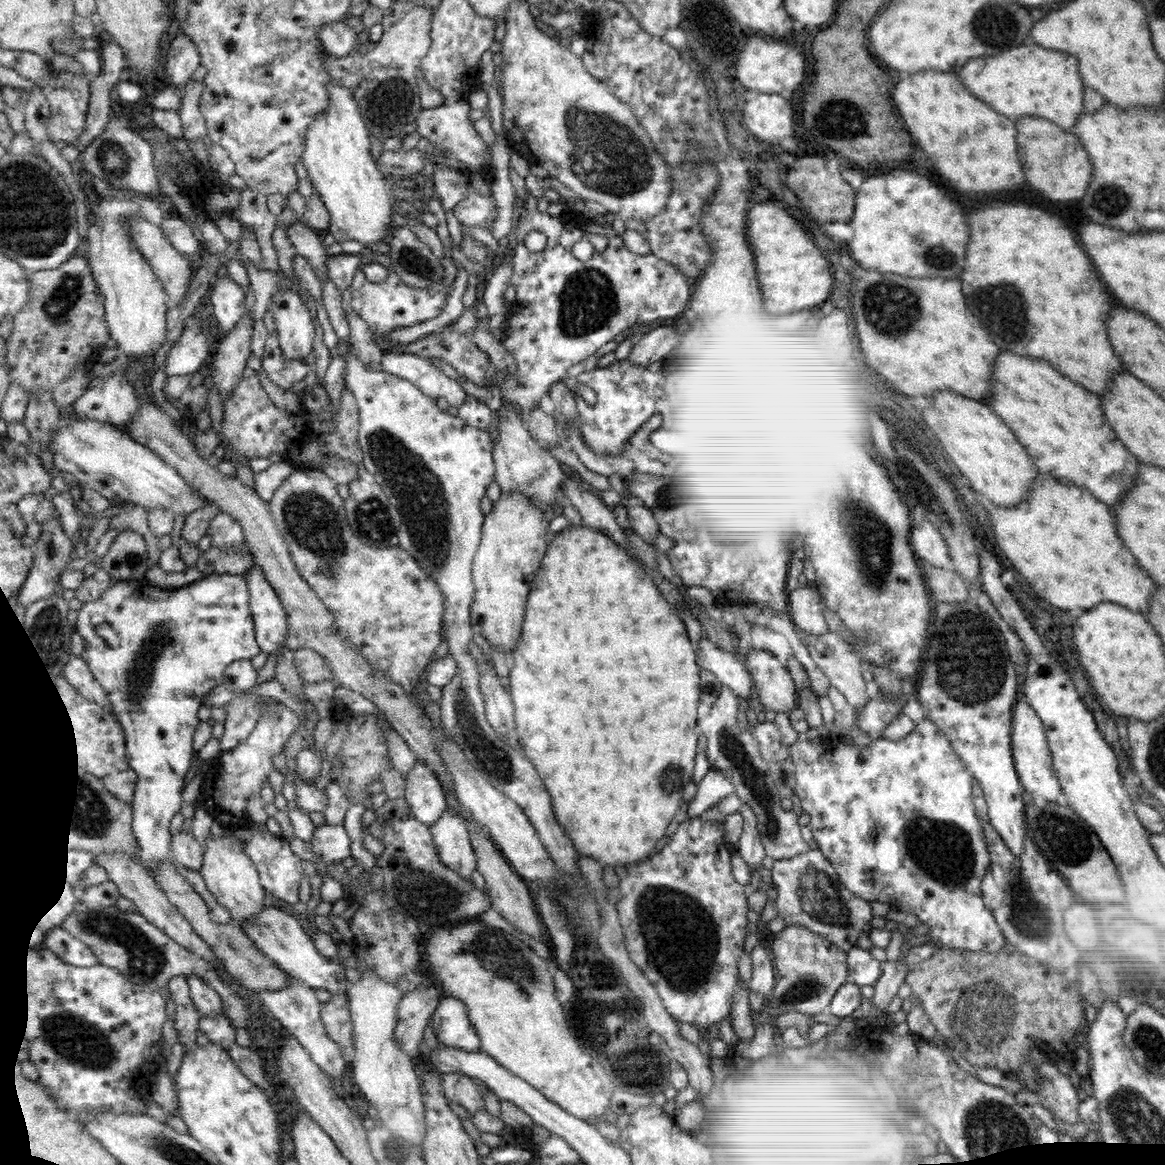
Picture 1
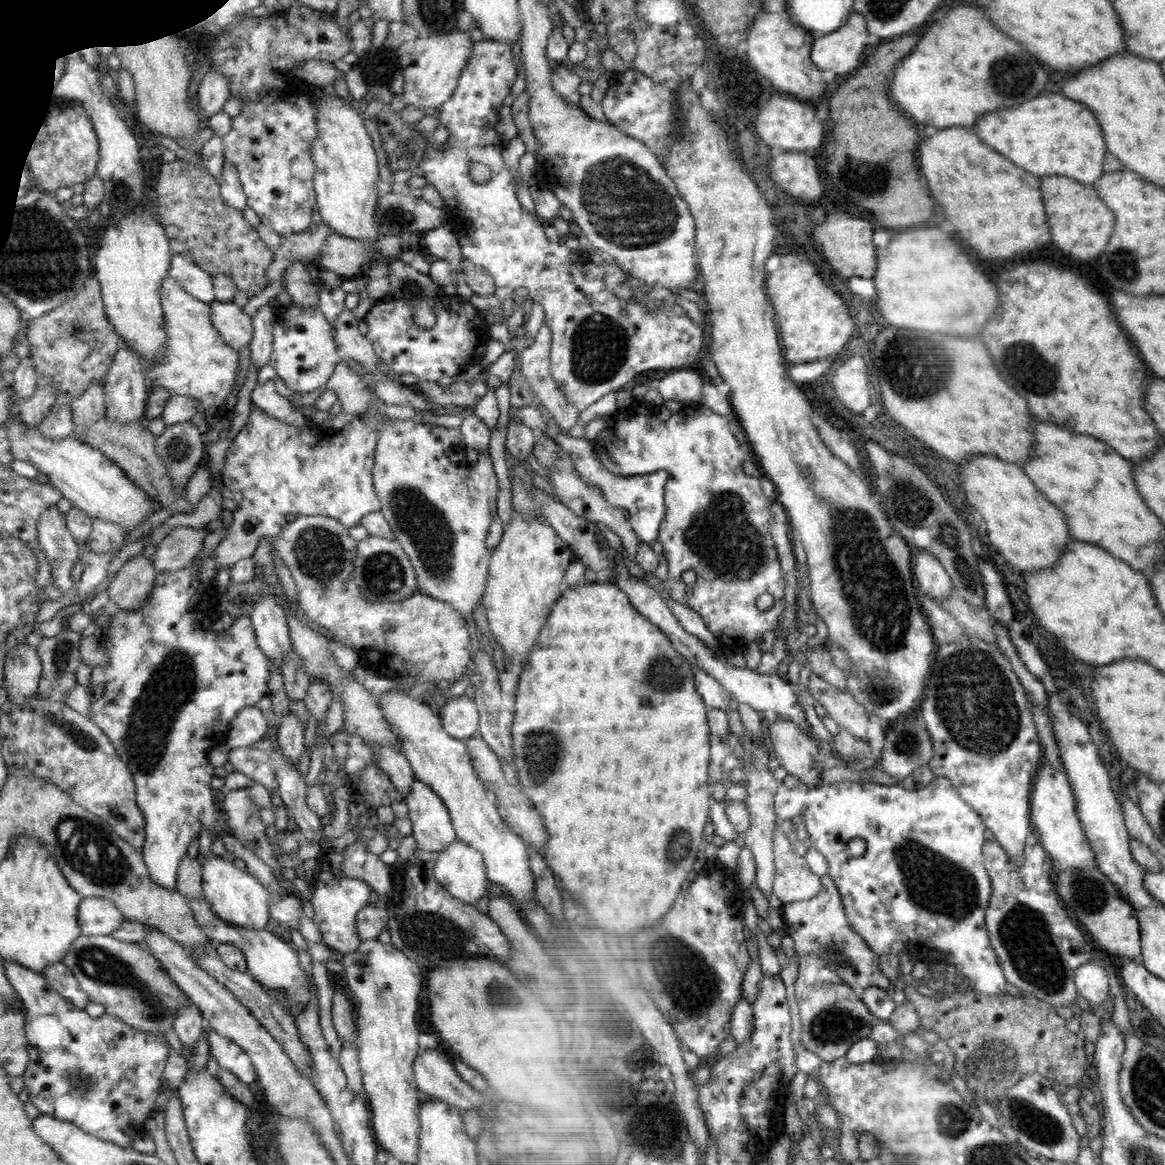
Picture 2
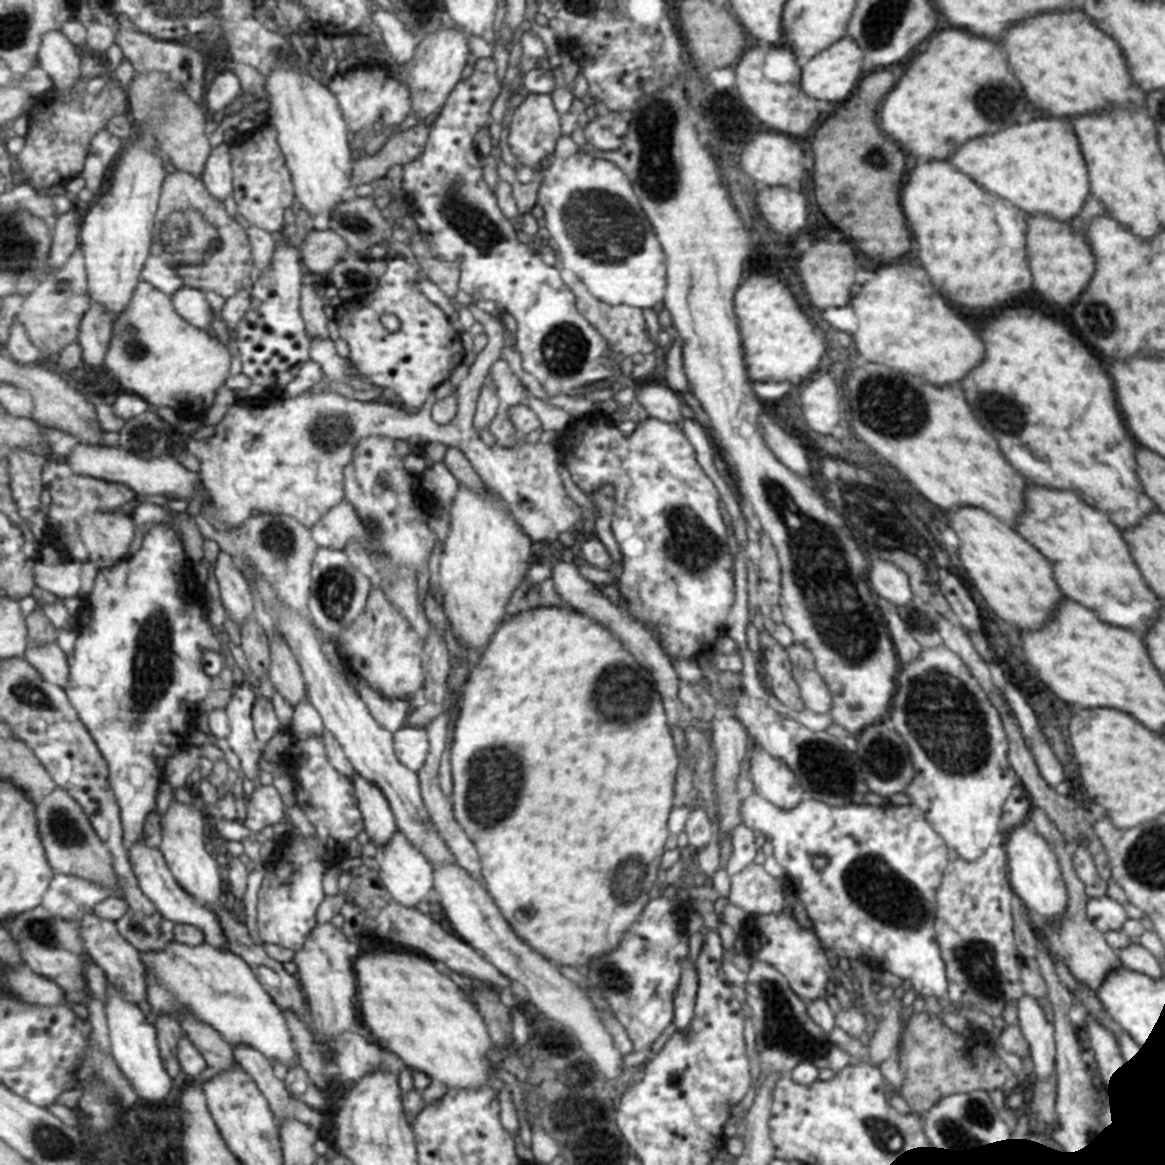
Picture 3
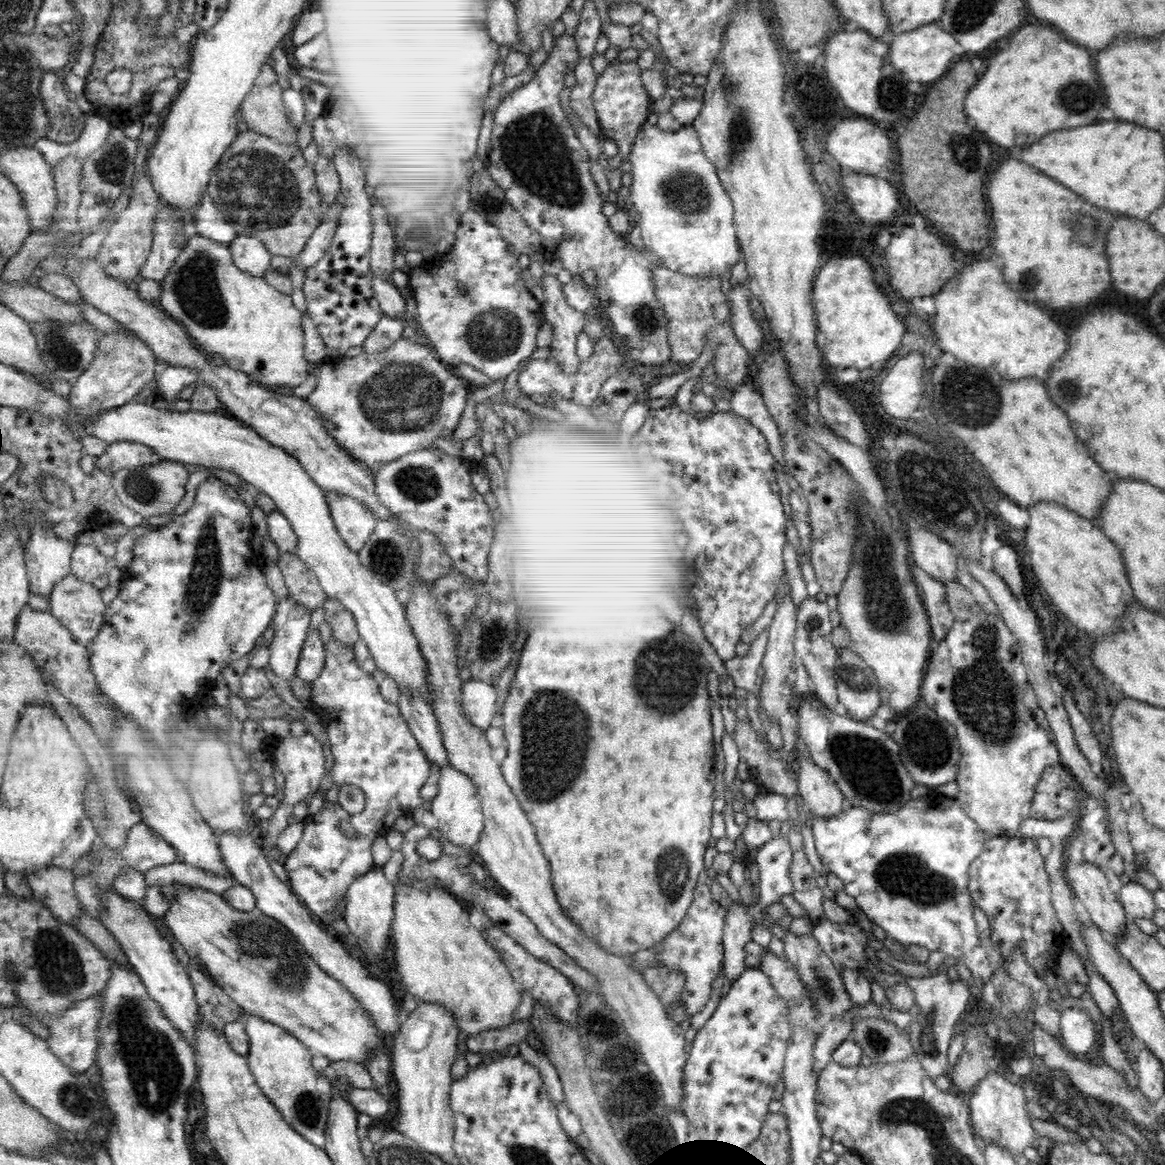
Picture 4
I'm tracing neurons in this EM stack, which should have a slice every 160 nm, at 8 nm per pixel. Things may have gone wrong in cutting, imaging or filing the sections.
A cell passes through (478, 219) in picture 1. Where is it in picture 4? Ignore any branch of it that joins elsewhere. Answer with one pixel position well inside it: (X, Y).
(536, 160)

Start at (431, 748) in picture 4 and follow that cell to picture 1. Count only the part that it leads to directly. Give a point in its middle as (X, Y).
(426, 793)

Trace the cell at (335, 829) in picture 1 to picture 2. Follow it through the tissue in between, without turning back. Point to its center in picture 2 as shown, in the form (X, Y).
(336, 904)

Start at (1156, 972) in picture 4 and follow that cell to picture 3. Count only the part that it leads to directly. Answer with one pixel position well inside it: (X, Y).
(1072, 935)

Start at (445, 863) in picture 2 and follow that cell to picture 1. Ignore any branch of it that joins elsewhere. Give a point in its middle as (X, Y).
(456, 849)

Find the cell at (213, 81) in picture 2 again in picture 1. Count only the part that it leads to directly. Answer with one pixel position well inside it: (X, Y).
(183, 56)

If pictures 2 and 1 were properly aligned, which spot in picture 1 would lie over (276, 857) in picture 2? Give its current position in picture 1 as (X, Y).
(264, 811)

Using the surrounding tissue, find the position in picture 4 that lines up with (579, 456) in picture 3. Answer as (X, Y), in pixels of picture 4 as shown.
(654, 439)

